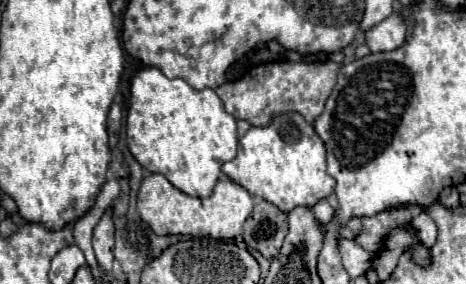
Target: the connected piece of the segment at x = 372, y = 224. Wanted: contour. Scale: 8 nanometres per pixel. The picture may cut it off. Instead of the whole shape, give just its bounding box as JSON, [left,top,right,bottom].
[356,205,422,251]

